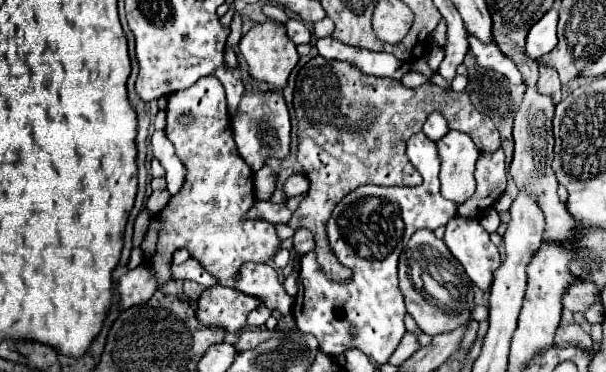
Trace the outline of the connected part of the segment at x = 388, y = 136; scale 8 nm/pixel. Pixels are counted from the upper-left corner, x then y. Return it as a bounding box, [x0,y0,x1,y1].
[288,56,500,280]

